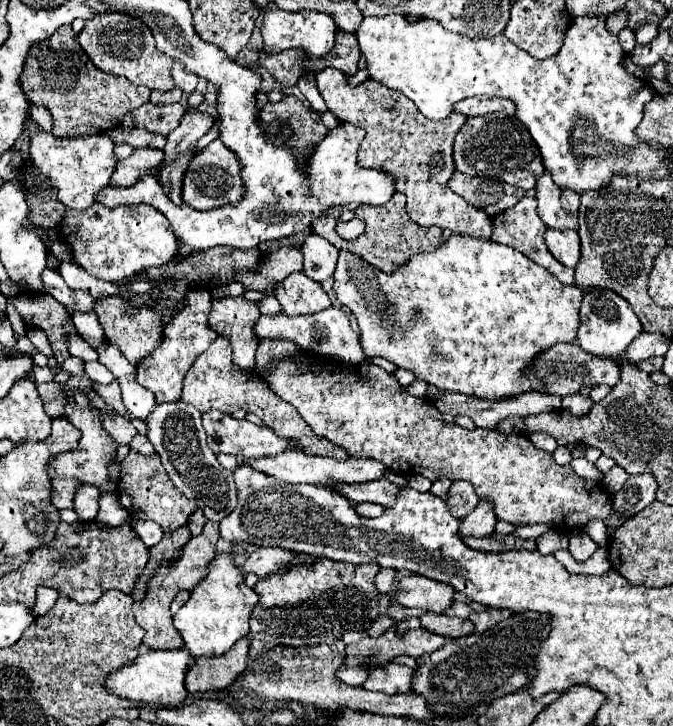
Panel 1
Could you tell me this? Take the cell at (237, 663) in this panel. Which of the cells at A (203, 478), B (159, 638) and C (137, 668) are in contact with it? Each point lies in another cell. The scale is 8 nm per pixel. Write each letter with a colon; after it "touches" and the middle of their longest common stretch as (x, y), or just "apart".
A: apart
B: apart
C: touches (185, 677)

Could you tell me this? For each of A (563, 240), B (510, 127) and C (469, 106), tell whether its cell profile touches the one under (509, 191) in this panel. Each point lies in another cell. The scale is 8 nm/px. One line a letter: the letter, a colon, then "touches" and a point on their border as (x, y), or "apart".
A: apart
B: touches (491, 178)
C: apart

